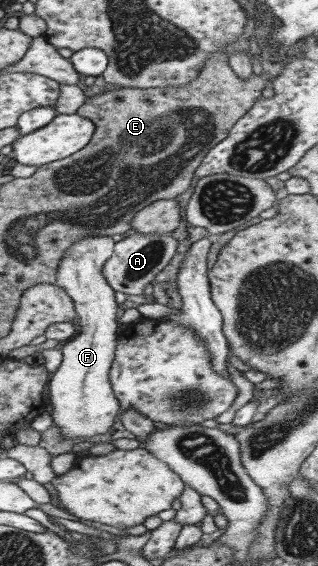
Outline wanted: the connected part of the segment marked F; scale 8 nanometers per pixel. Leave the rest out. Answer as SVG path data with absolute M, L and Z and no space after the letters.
M80 237L80 241L70 243L70 247L64 251L64 255L58 261L55 284L64 289L64 292L72 298L75 315L78 318L80 331L74 339L62 345L59 351L62 353L62 362L54 373L51 373L47 385L49 413L52 419L52 427L60 431L64 439L86 439L94 435L102 435L110 429L112 423L118 419L119 402L112 392L109 379L110 365L114 358L117 336L123 327L116 320L116 313L121 312L122 307L114 299L114 290L104 281L102 267L104 261L112 255L113 241L110 237Z

